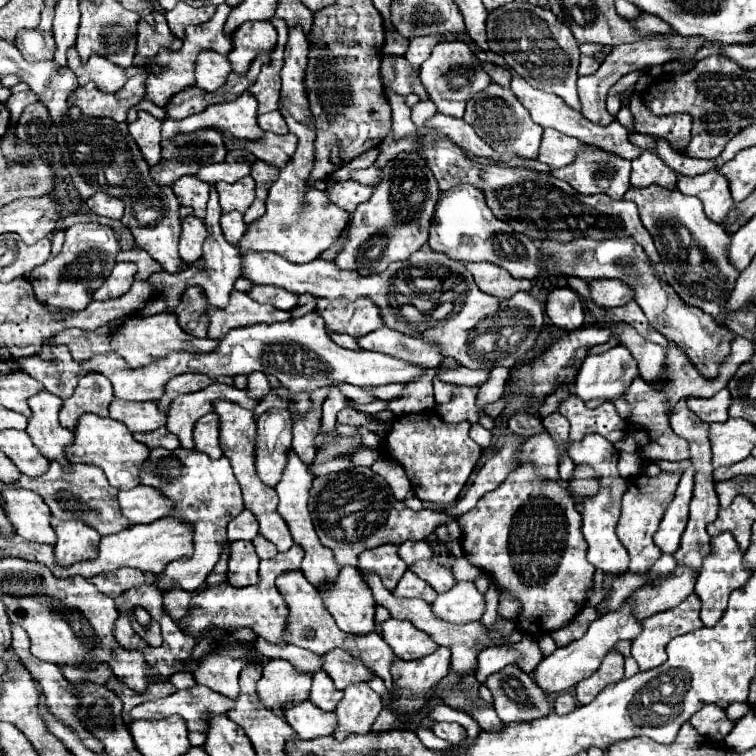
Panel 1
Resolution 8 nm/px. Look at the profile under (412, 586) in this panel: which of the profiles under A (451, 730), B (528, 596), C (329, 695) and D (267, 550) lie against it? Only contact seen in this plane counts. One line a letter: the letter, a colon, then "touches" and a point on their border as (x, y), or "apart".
A: apart
B: apart
C: apart
D: apart

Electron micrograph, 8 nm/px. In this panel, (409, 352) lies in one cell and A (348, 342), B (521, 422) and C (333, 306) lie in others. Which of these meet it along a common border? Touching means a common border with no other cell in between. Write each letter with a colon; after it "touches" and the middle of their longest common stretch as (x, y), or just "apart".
A: touches (358, 344)
B: apart
C: touches (369, 332)

